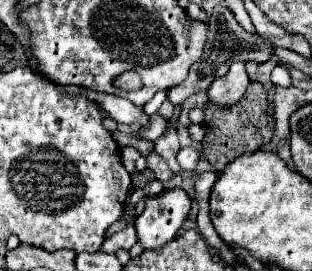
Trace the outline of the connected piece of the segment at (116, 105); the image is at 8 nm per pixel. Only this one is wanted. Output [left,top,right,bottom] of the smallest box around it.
[88,90,150,128]

